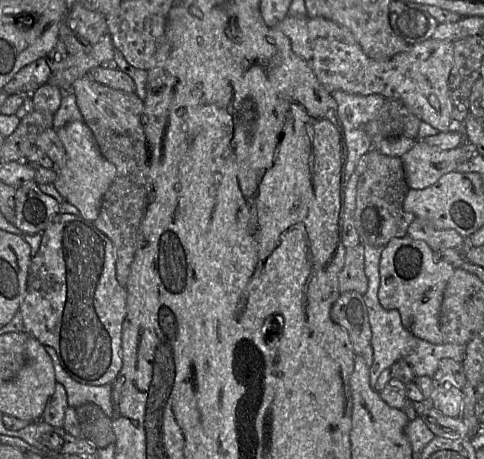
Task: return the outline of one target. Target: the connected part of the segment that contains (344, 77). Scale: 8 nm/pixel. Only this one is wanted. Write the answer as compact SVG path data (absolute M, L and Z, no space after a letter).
M286 16L277 26L290 40L292 51L309 65L320 84L331 94L334 91L367 96L379 94L385 99L400 100L421 121L439 132L448 132L451 124L451 102L448 77L453 63L453 47L450 41L428 39L409 47L390 59L375 60L368 57L345 27L323 17Z

